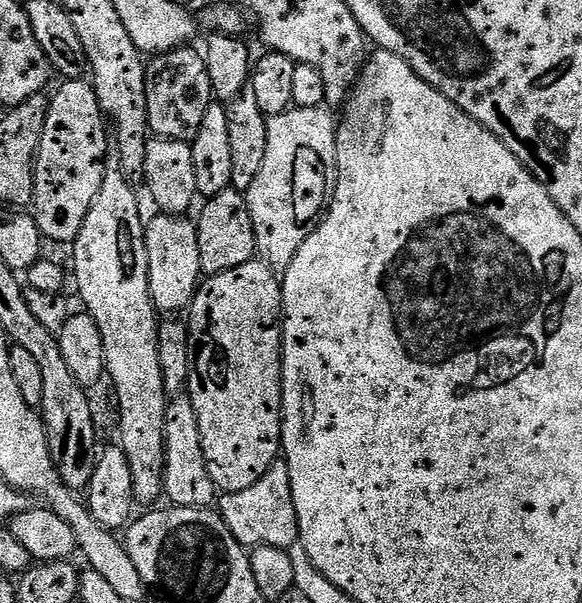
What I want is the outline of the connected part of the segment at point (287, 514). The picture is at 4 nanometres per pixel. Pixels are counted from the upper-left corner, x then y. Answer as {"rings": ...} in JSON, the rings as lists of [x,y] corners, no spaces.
{"rings":[[[276,462],[256,484],[249,486],[249,490],[232,492],[224,495],[222,500],[224,520],[222,523],[230,539],[238,542],[244,549],[291,550],[296,547],[299,539],[299,523],[297,510],[293,506],[293,490],[289,482],[289,470],[286,463]]]}

